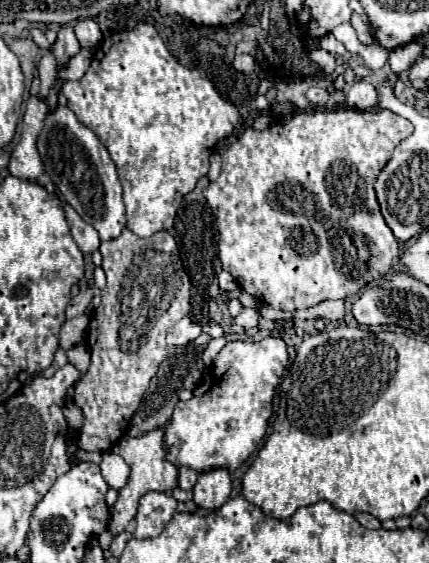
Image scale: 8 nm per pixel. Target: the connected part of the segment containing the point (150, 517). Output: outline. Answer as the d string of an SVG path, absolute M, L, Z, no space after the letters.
M146 492L140 498L134 538L156 538L176 512L176 500L166 492Z

